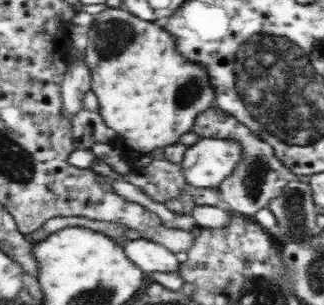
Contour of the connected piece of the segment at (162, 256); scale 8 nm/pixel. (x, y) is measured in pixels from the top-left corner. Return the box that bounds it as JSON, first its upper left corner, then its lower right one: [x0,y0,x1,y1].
[125,237,180,275]

